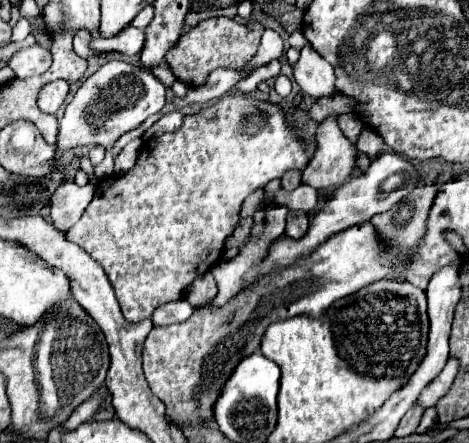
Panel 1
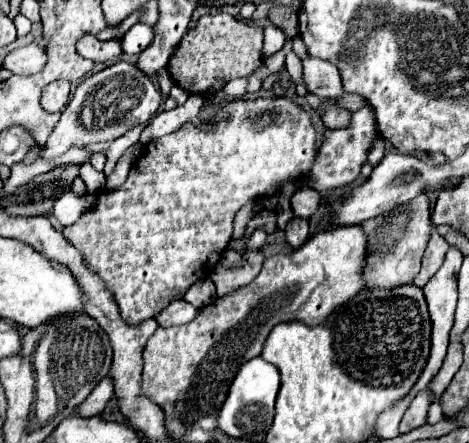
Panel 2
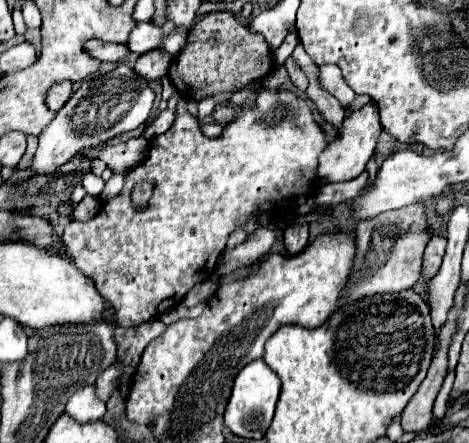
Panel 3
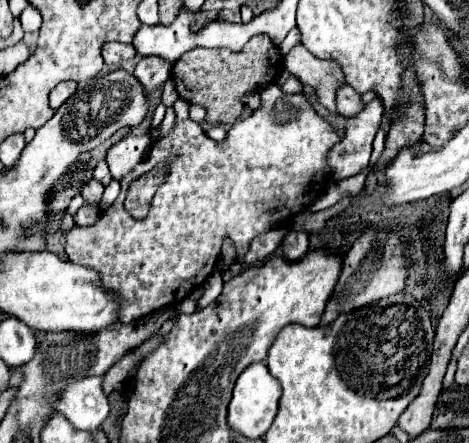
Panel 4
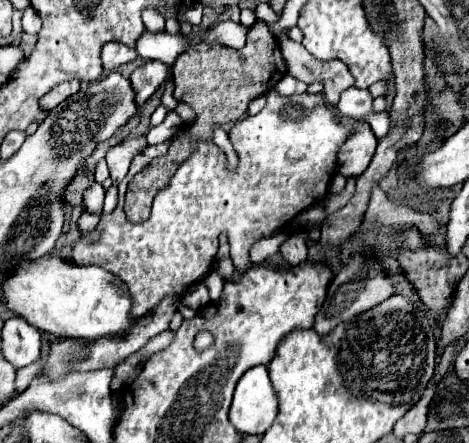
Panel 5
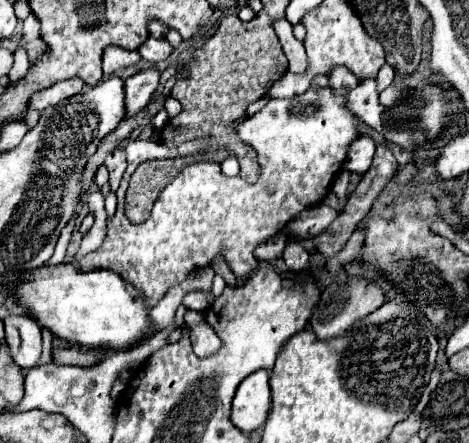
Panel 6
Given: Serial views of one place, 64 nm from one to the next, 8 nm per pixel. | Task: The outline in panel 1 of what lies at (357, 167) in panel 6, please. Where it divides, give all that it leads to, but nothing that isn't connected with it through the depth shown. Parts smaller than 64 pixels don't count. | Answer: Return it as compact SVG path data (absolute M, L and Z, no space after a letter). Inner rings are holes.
M330 114L328 118L324 118L316 130L316 152L310 158L308 166L302 172L302 182L320 190L320 188L336 188L340 184L344 184L344 180L348 180L354 170L356 170L356 146L342 136L342 131L338 126L338 114Z

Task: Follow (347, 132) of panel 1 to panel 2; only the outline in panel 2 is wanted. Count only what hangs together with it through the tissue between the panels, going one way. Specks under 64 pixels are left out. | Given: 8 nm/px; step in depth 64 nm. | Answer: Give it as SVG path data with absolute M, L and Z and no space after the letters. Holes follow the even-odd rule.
M306 96L308 104L312 108L322 108L324 110L324 116L322 116L322 122L328 126L328 128L348 128L350 126L350 118L352 114L348 110L342 110L338 108L332 100L320 100L318 96Z

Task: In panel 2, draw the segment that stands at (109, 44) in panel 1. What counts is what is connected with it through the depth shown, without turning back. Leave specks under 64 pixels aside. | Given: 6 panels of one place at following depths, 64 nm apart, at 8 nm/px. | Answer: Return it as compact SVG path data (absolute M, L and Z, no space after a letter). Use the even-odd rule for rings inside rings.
M134 24L122 38L120 48L124 54L140 54L152 42L152 28L146 24Z

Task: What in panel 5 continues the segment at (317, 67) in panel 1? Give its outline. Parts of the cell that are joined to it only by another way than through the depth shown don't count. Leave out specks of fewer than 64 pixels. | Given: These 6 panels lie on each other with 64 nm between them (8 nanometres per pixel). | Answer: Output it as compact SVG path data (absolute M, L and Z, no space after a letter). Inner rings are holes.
M354 86L344 90L338 104L336 104L336 108L342 116L354 118L354 120L368 120L368 124L372 126L376 138L382 140L380 122L384 126L384 114L374 114L372 112L372 96L370 96L368 90L358 90Z

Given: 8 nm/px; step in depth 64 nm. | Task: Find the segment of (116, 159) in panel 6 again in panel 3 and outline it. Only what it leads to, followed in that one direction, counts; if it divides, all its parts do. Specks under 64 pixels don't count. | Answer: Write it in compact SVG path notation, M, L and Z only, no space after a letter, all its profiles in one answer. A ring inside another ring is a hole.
M138 136L138 138L130 138L126 142L120 142L116 146L102 146L96 148L86 148L79 154L95 159L95 156L104 160L112 172L128 172L134 166L138 166L144 156L148 152L148 140Z

